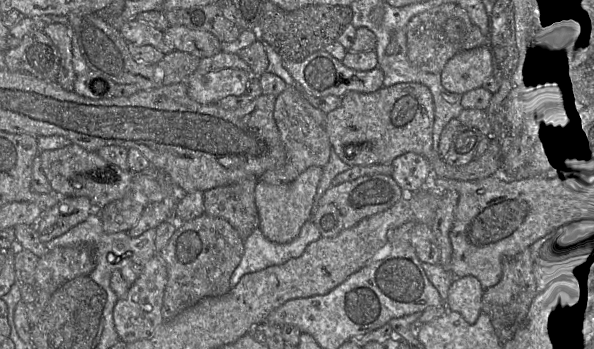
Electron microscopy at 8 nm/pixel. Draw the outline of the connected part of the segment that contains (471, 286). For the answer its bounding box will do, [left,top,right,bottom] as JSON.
[444,275,483,324]

